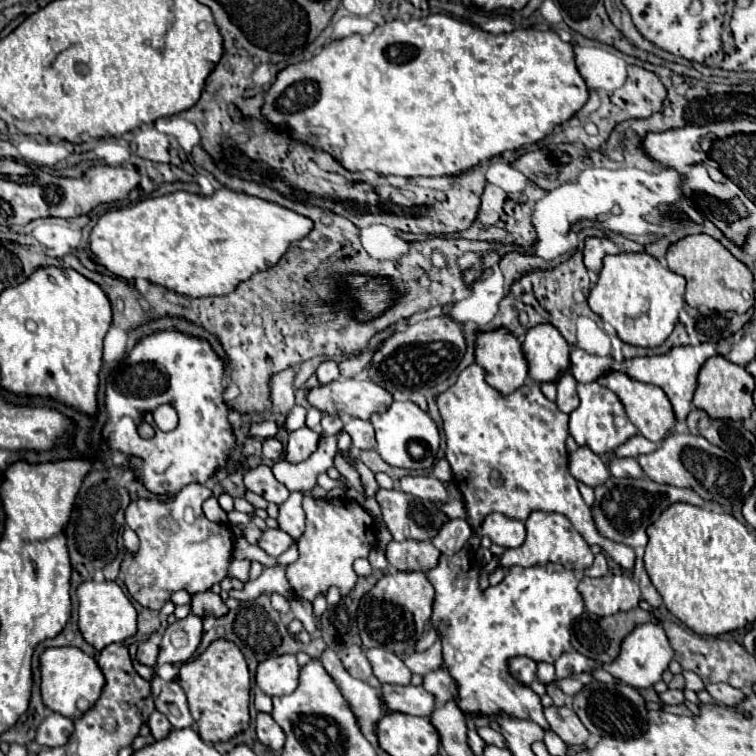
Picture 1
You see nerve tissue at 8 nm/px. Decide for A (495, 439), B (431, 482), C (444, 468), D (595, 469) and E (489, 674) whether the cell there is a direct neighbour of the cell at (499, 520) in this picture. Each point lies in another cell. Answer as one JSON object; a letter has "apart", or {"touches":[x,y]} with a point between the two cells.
{"A":{"touches":[500,513]},"B":"apart","C":"apart","D":"apart","E":{"touches":[470,549]}}

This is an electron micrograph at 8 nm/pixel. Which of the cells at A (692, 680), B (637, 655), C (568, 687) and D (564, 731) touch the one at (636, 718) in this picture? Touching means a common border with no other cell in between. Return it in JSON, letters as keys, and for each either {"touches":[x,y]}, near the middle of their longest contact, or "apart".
{"A":"apart","B":{"touches":[627,684]},"C":{"touches":[581,689]},"D":{"touches":[580,720]}}

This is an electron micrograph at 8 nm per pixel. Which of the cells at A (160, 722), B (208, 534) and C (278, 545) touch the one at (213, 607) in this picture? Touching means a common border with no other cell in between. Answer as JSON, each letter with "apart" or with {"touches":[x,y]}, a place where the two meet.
{"A":"apart","B":{"touches":[200,591]},"C":"apart"}

